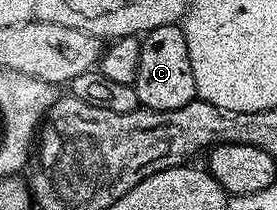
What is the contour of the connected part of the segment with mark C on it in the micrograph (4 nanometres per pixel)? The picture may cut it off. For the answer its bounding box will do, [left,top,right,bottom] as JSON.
[134,23,197,111]

